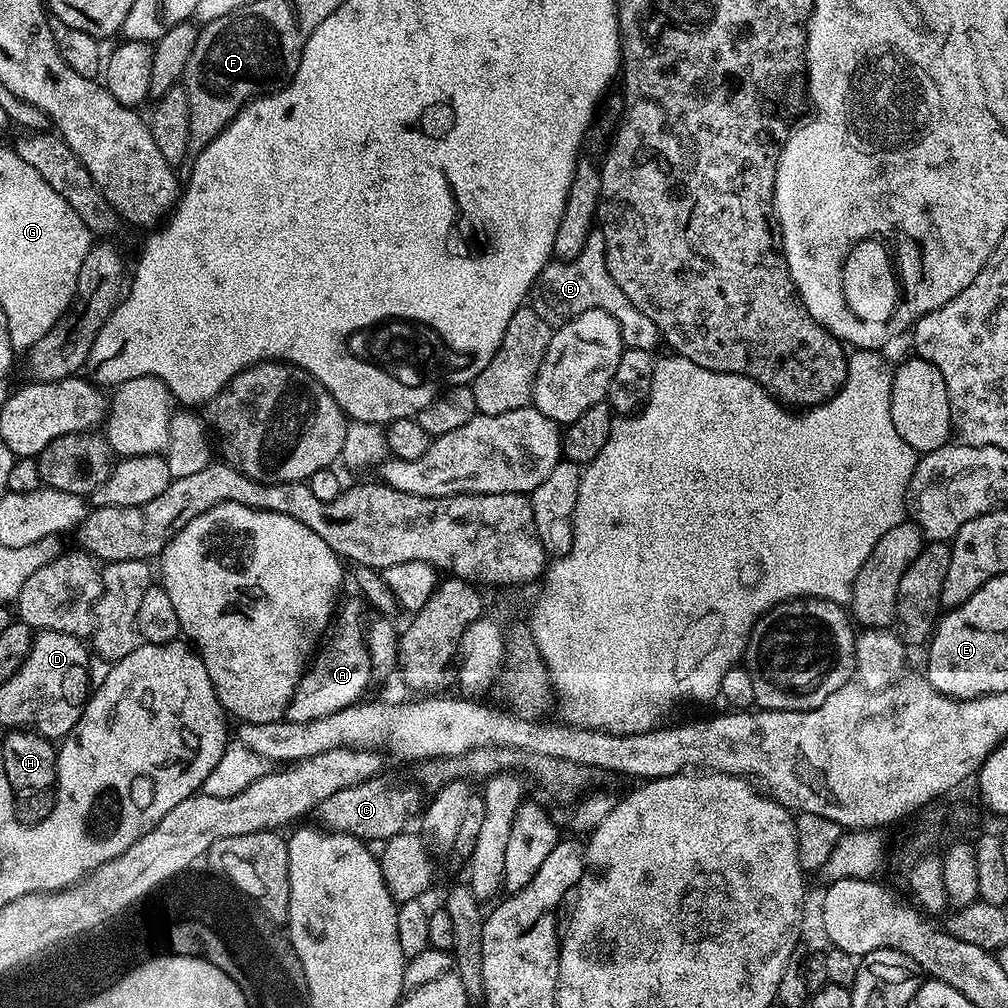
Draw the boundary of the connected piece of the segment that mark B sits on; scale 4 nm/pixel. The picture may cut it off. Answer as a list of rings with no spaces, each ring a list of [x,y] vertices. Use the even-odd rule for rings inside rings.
[[[593,230],[586,238],[586,246],[573,260],[553,259],[538,274],[538,278],[532,283],[530,293],[530,306],[552,329],[558,329],[566,322],[578,318],[578,314],[586,314],[586,310],[606,310],[614,322],[618,322],[618,330],[622,334],[622,342],[625,348],[634,350],[646,350],[655,353],[658,333],[654,322],[618,290],[618,282],[610,278],[610,270],[606,266],[606,254],[604,253],[604,239],[598,230]]]

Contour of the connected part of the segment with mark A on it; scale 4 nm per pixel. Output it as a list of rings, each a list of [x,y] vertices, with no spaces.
[[[348,604],[343,608],[344,605],[339,609],[330,631],[323,637],[322,647],[315,653],[310,667],[298,682],[288,707],[287,719],[314,722],[318,718],[326,718],[326,714],[334,714],[365,699],[364,691],[373,683],[365,640],[366,620],[360,617],[358,605]]]

